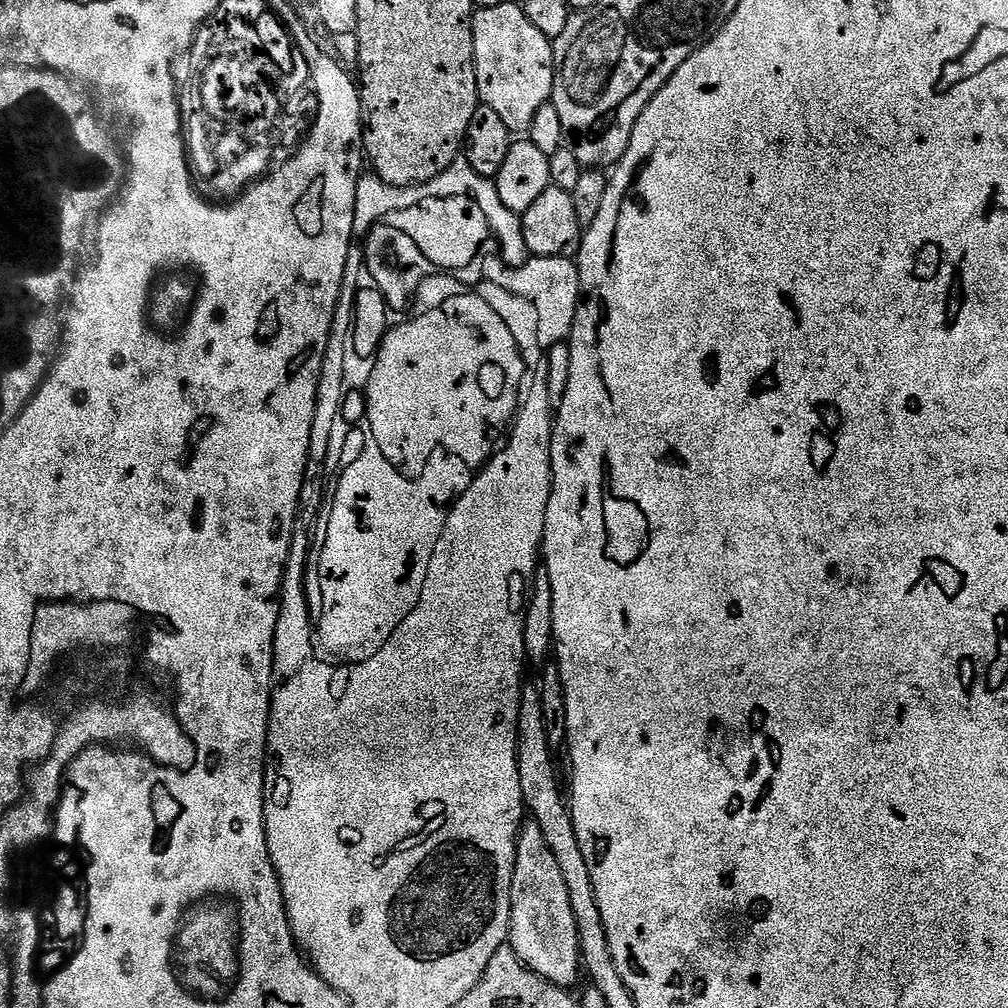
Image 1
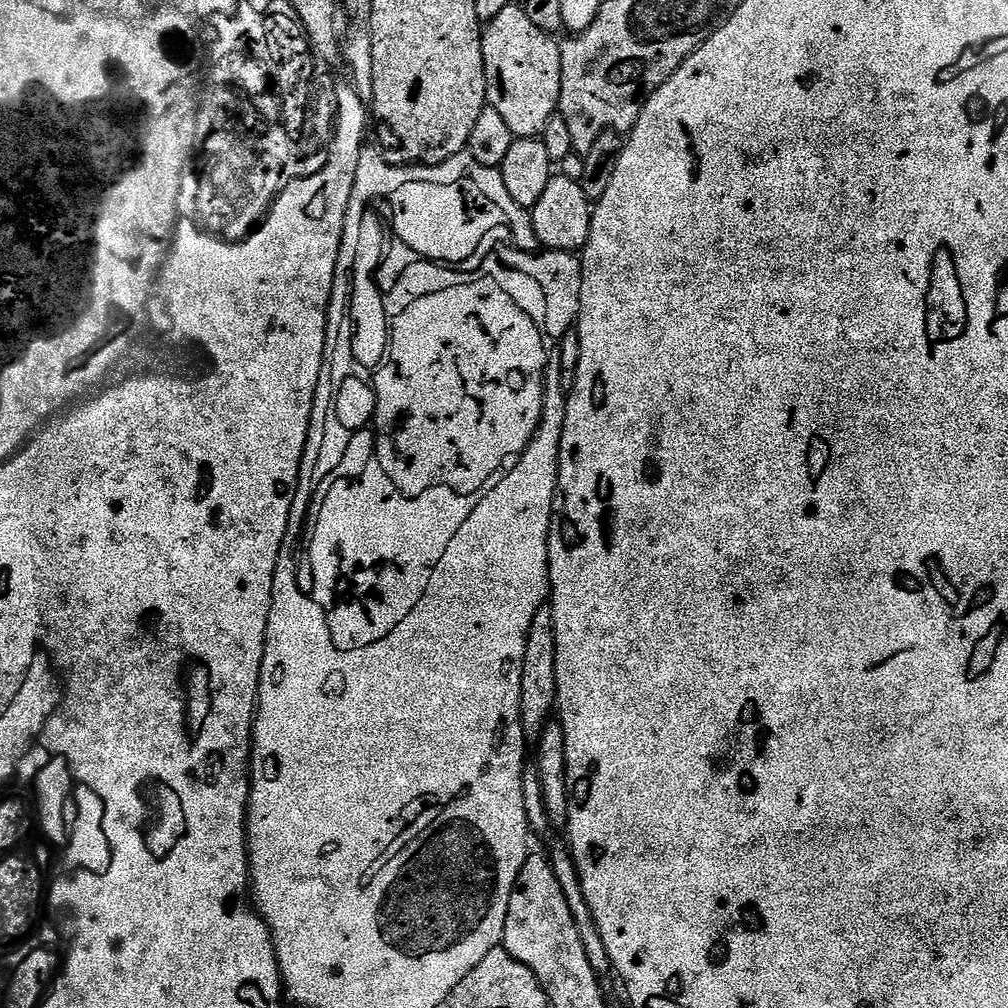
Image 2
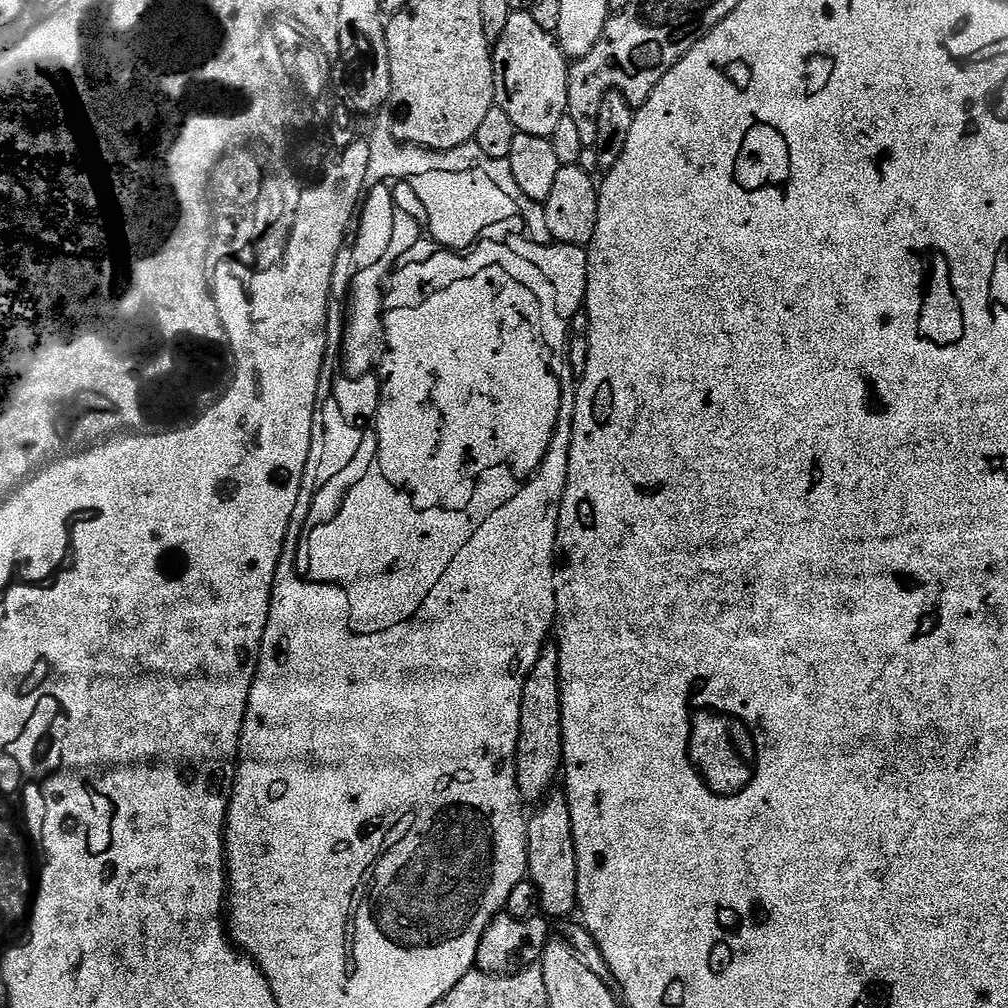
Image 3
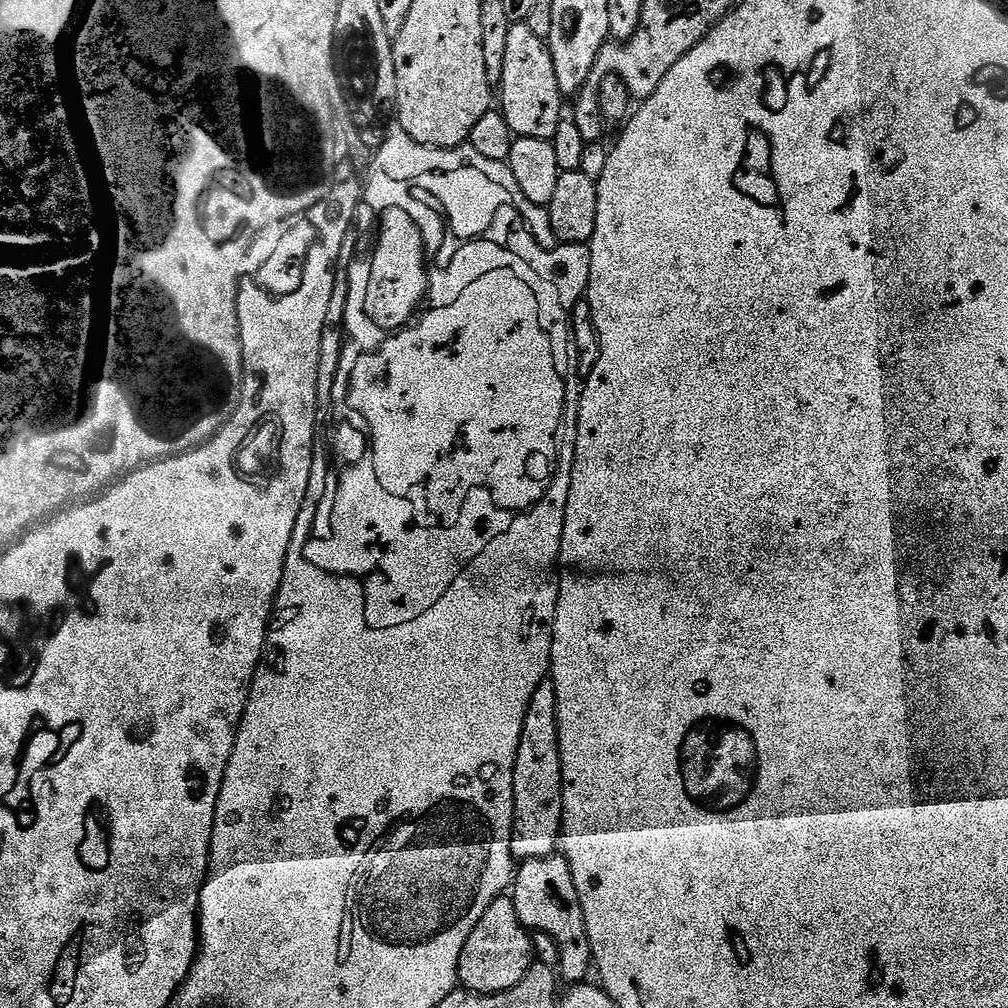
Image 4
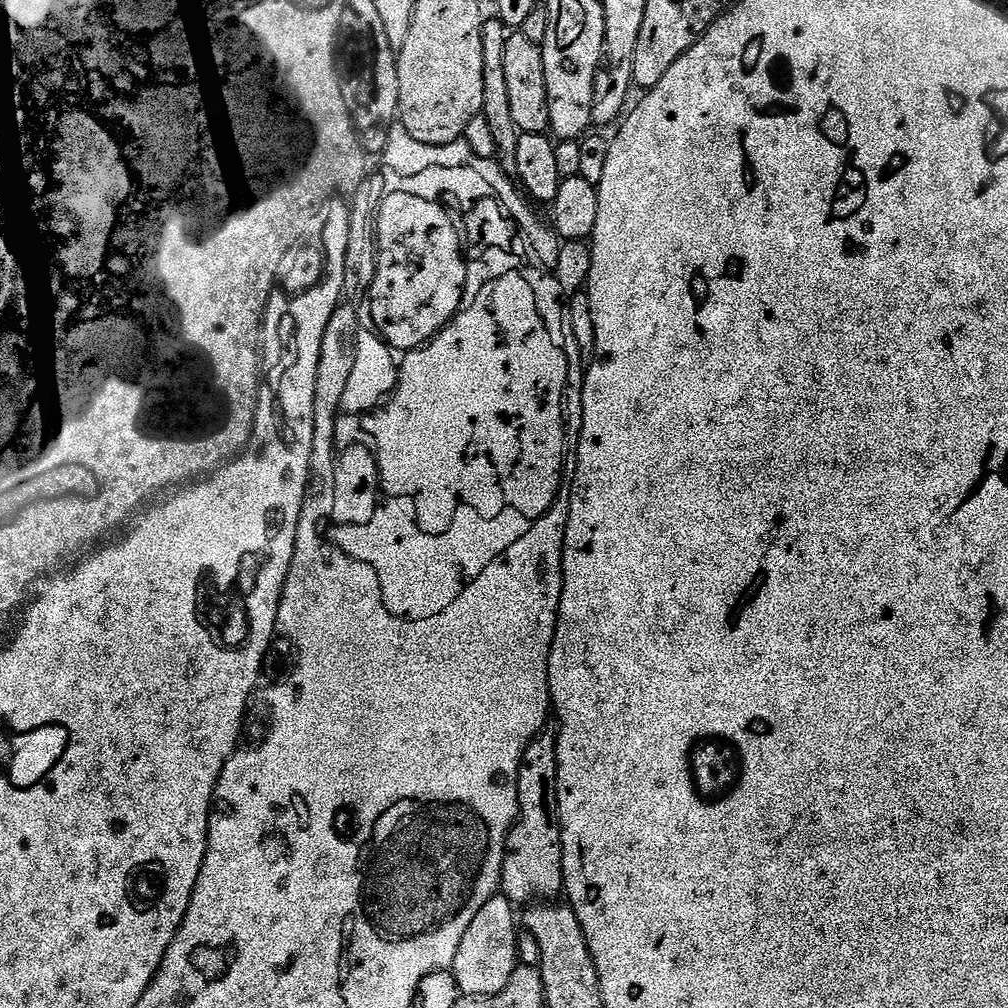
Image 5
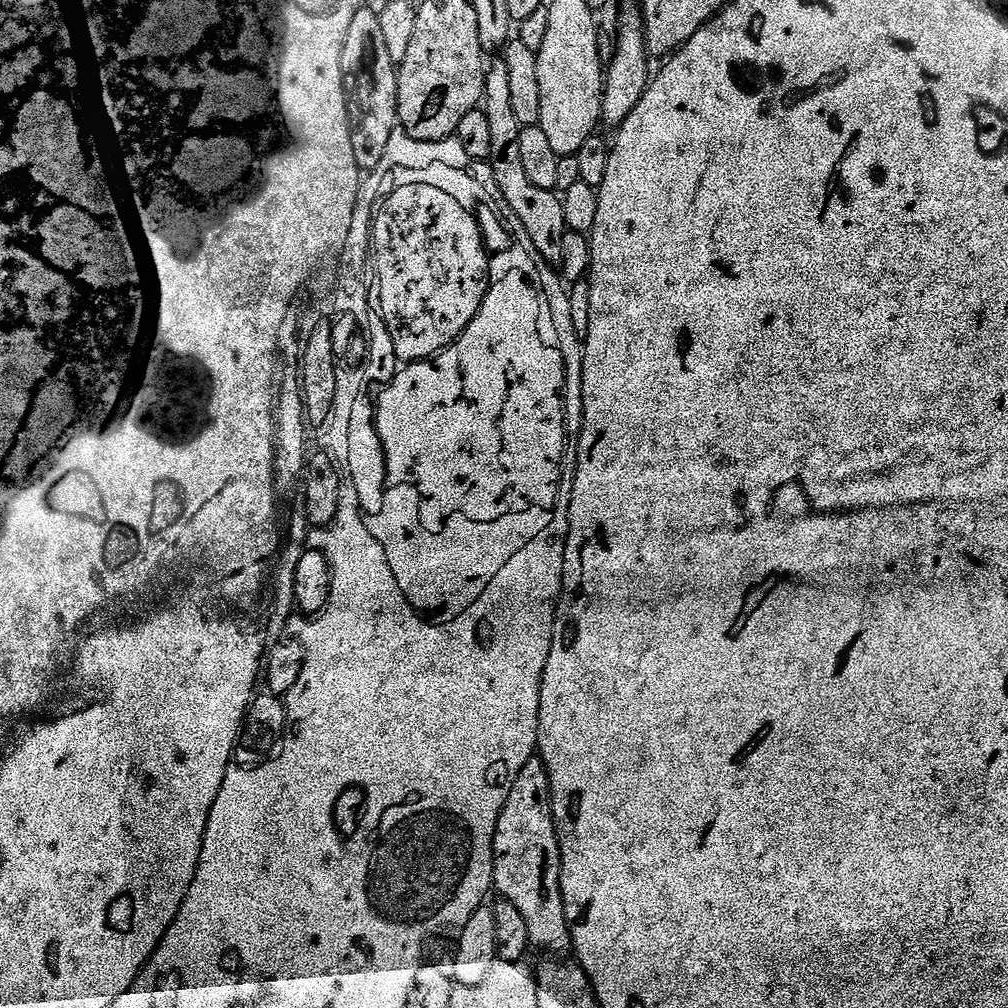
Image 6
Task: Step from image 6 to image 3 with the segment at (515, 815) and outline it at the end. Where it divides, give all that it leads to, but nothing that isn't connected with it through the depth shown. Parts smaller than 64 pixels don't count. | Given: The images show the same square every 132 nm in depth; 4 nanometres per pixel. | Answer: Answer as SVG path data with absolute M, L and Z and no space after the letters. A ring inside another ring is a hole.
M555 642L545 644L544 649L538 654L538 662L534 662L534 670L530 670L530 674L526 678L526 686L522 690L522 714L520 715L520 737L518 738L518 750L516 751L516 781L518 782L518 790L521 797L525 801L539 802L553 791L555 782L562 772L562 765L564 763L564 739L562 738L562 702L560 701L560 651Z

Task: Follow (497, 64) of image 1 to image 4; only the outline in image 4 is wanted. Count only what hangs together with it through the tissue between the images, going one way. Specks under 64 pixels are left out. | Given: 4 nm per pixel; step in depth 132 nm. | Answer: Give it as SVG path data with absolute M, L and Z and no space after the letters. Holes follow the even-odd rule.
M527 22L513 23L508 35L506 62L502 62L502 78L498 85L498 104L516 138L525 136L551 141L565 115L566 100L560 94L558 74L554 74L554 58L546 41L531 32Z

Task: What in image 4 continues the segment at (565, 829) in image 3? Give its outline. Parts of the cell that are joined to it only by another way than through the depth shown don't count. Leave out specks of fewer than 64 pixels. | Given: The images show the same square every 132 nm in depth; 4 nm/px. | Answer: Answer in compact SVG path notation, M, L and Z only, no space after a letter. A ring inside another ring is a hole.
M562 854L530 858L515 869L514 883L510 888L514 910L525 928L533 933L549 936L560 947L558 972L568 982L584 982L588 971L594 968L590 938L586 934L586 918L582 914L582 902L574 886L574 874L568 859Z

